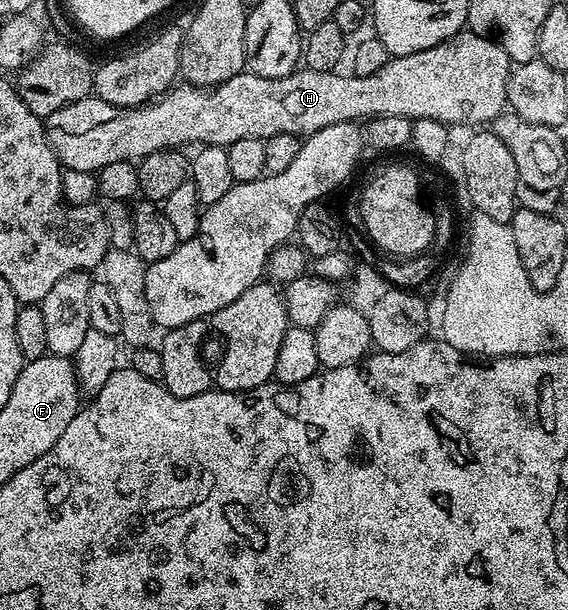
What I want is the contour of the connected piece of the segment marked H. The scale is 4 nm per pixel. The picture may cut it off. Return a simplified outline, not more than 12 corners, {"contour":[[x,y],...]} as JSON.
{"contour":[[460,30],[368,76],[303,66],[92,94],[46,116],[64,169],[387,115],[487,126],[513,61]]}

